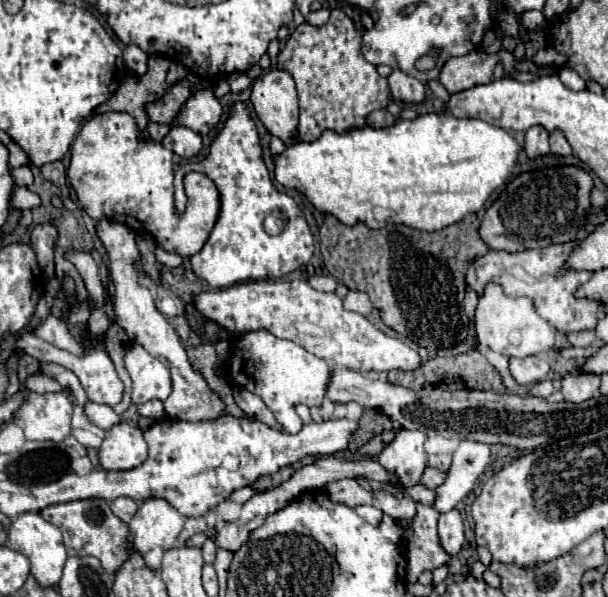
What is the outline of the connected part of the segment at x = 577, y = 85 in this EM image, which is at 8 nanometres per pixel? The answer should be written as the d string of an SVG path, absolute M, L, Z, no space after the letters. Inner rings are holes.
M562 67L560 73L558 73L558 77L560 77L560 81L562 81L568 89L572 89L572 91L582 91L582 89L586 89L586 81L584 81L576 71L570 71L568 67Z

